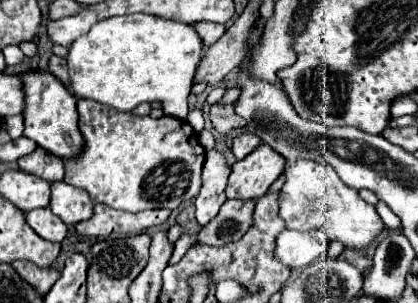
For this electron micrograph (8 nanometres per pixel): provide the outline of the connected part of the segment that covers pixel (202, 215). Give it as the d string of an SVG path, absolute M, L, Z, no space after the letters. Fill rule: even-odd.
M209 151L207 161L203 167L203 187L195 199L195 219L203 227L207 225L221 209L221 205L227 201L225 197L225 185L227 177L231 175L231 167L227 165L223 153Z

